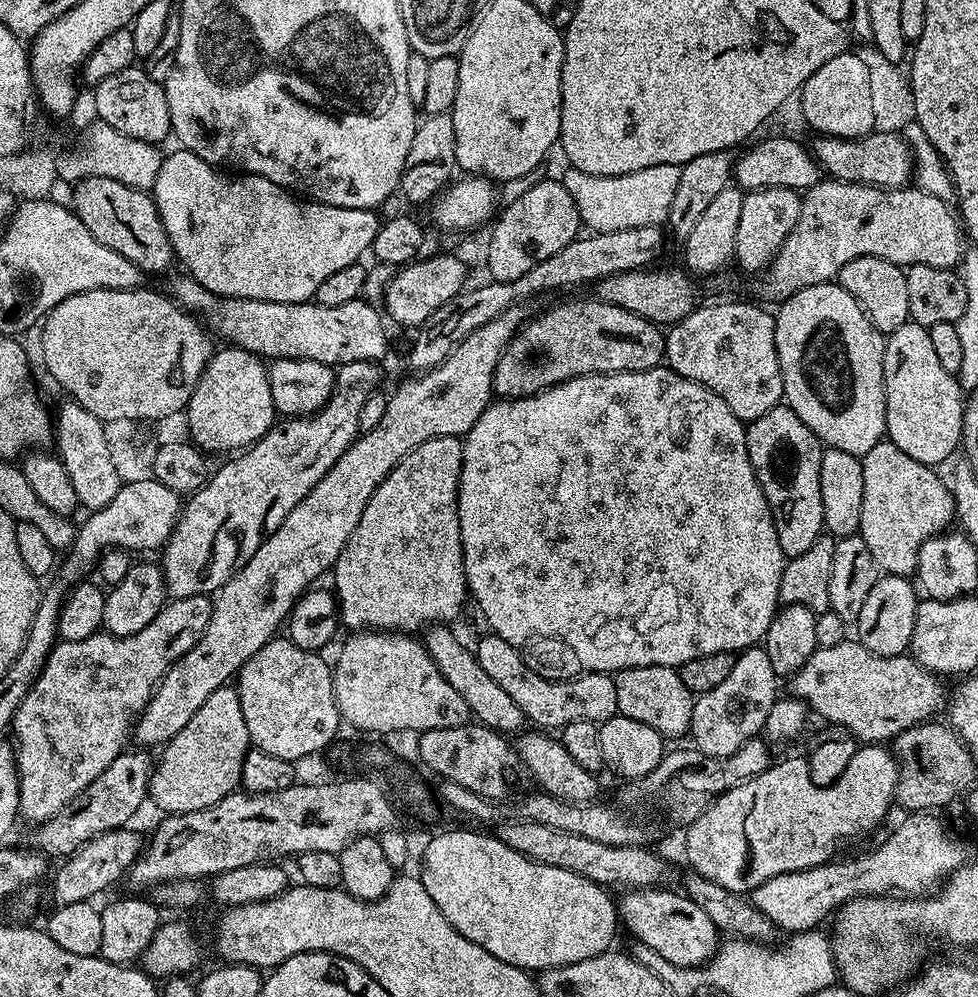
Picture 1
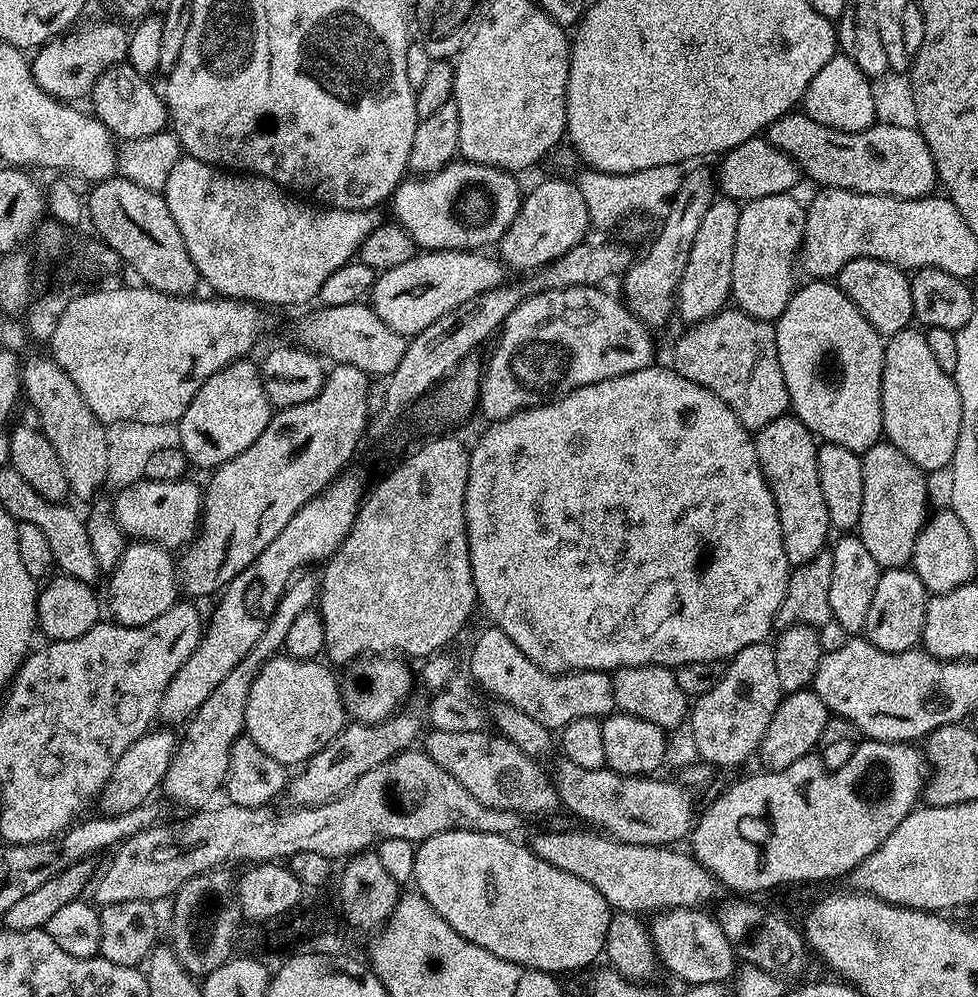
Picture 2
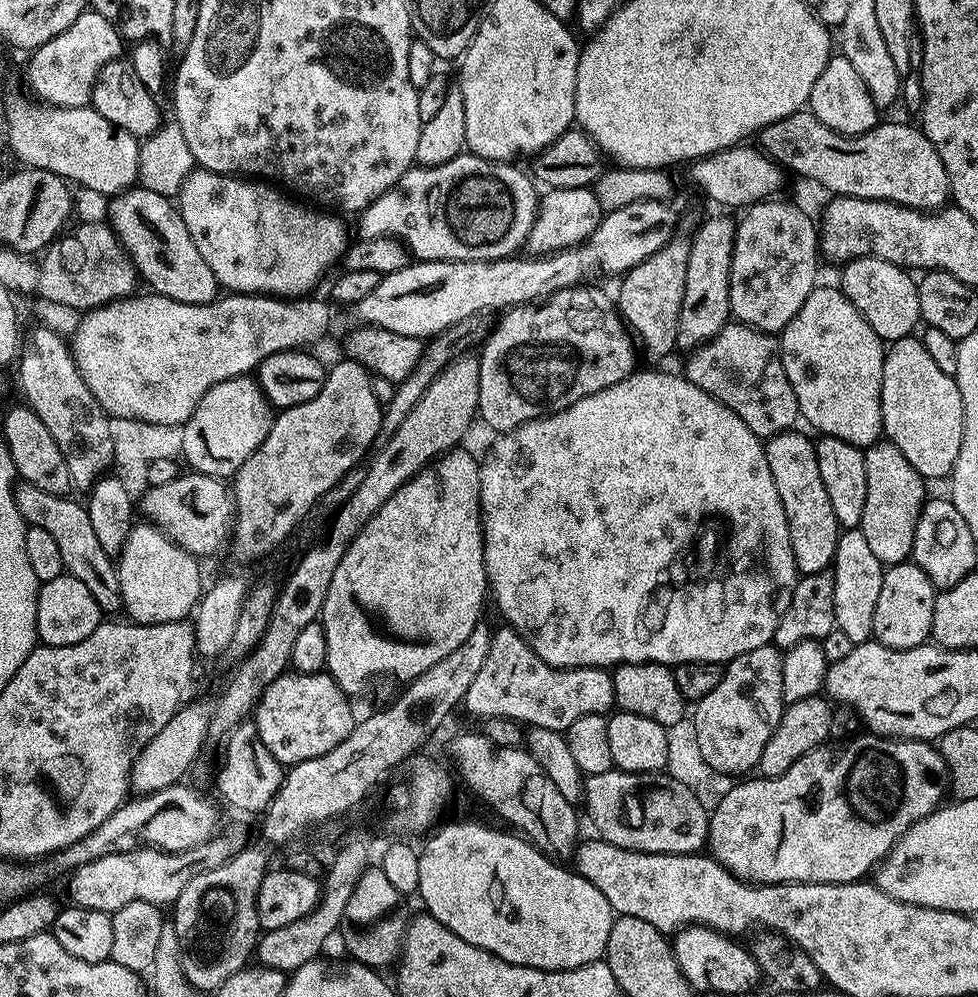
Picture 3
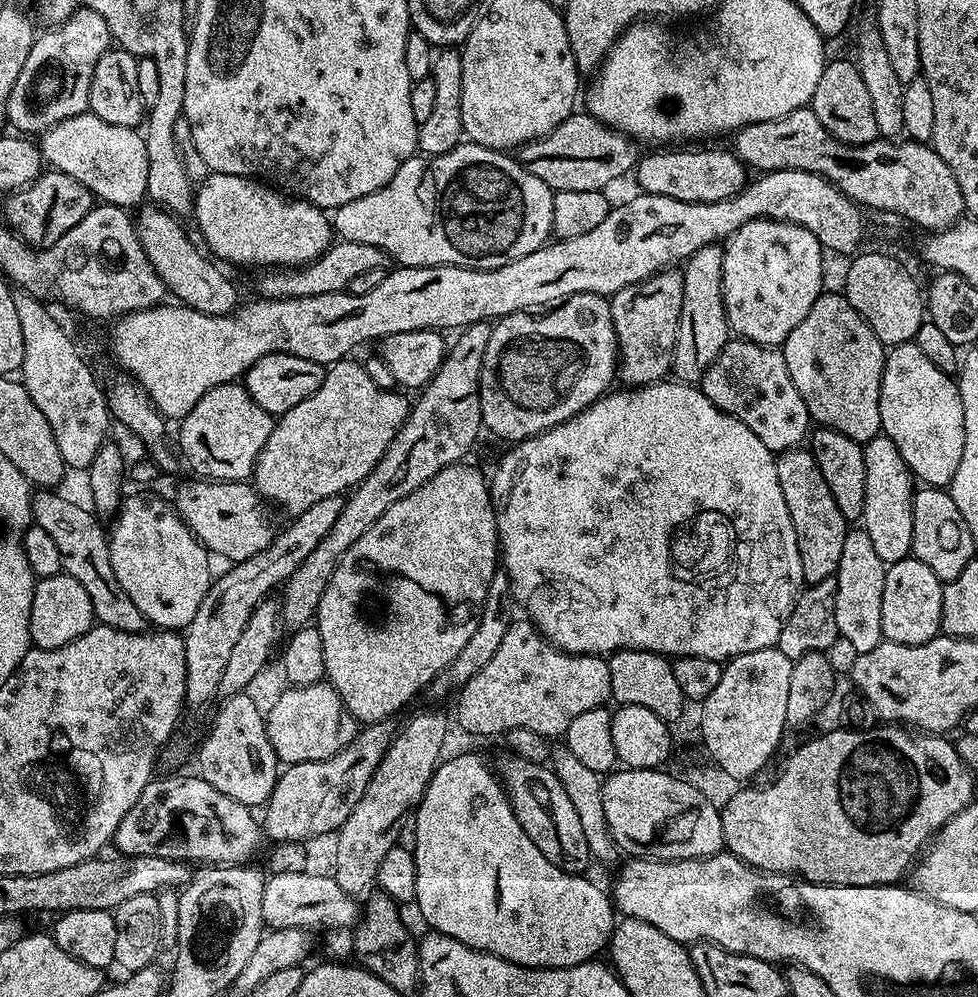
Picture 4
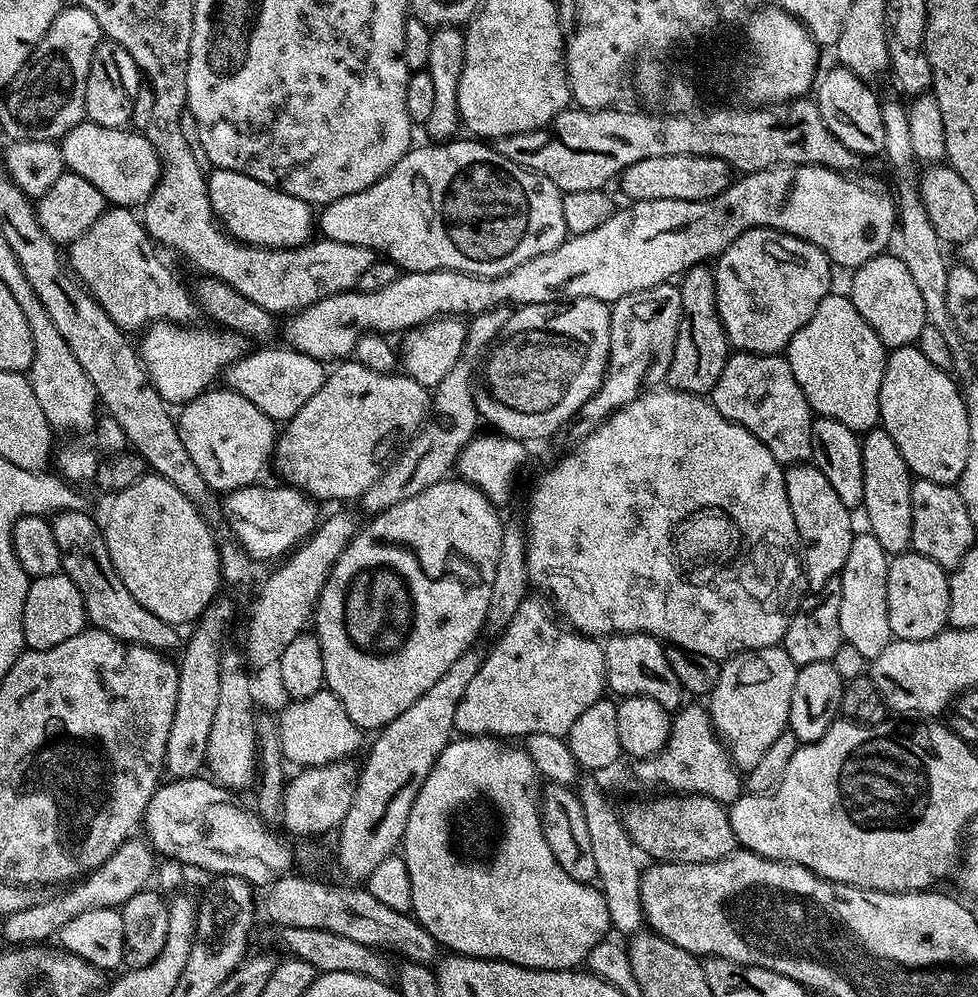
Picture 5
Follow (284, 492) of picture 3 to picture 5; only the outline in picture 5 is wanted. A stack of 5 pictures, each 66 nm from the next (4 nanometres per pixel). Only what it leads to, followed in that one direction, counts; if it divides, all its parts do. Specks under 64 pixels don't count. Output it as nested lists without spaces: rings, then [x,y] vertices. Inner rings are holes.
[[[355,358],[345,359],[343,362],[337,363],[336,368],[325,375],[322,386],[318,390],[318,394],[314,394],[314,398],[310,398],[310,402],[306,402],[306,406],[302,406],[302,410],[298,410],[298,414],[294,414],[291,420],[283,425],[282,431],[279,433],[278,439],[274,445],[274,468],[280,471],[280,476],[285,485],[298,488],[302,492],[307,492],[313,500],[323,502],[323,500],[352,500],[359,501],[366,490],[370,490],[370,486],[374,486],[374,482],[378,482],[378,478],[383,474],[385,468],[388,467],[390,461],[395,457],[398,449],[407,444],[420,427],[425,424],[430,416],[430,392],[418,382],[414,382],[414,378],[403,374],[397,374],[395,371],[388,373],[375,373],[374,370],[368,370],[360,365]]]

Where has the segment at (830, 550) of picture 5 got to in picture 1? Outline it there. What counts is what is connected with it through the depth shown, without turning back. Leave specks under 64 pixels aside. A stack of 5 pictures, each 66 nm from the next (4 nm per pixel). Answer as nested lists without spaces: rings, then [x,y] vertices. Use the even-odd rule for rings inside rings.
[[[781,402],[766,410],[762,418],[747,425],[746,450],[750,454],[750,466],[754,466],[758,486],[762,486],[762,494],[766,494],[782,554],[791,558],[810,550],[825,531],[820,489],[824,448],[820,439],[787,403]]]

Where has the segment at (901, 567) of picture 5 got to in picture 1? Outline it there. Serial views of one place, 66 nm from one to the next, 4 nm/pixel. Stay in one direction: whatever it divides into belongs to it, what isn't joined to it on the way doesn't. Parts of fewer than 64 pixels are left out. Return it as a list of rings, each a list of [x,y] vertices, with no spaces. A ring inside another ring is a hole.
[[[877,575],[870,595],[867,596],[862,610],[856,616],[855,639],[862,646],[866,646],[866,650],[870,650],[870,654],[879,656],[905,655],[912,646],[917,603],[918,588],[909,577]]]

